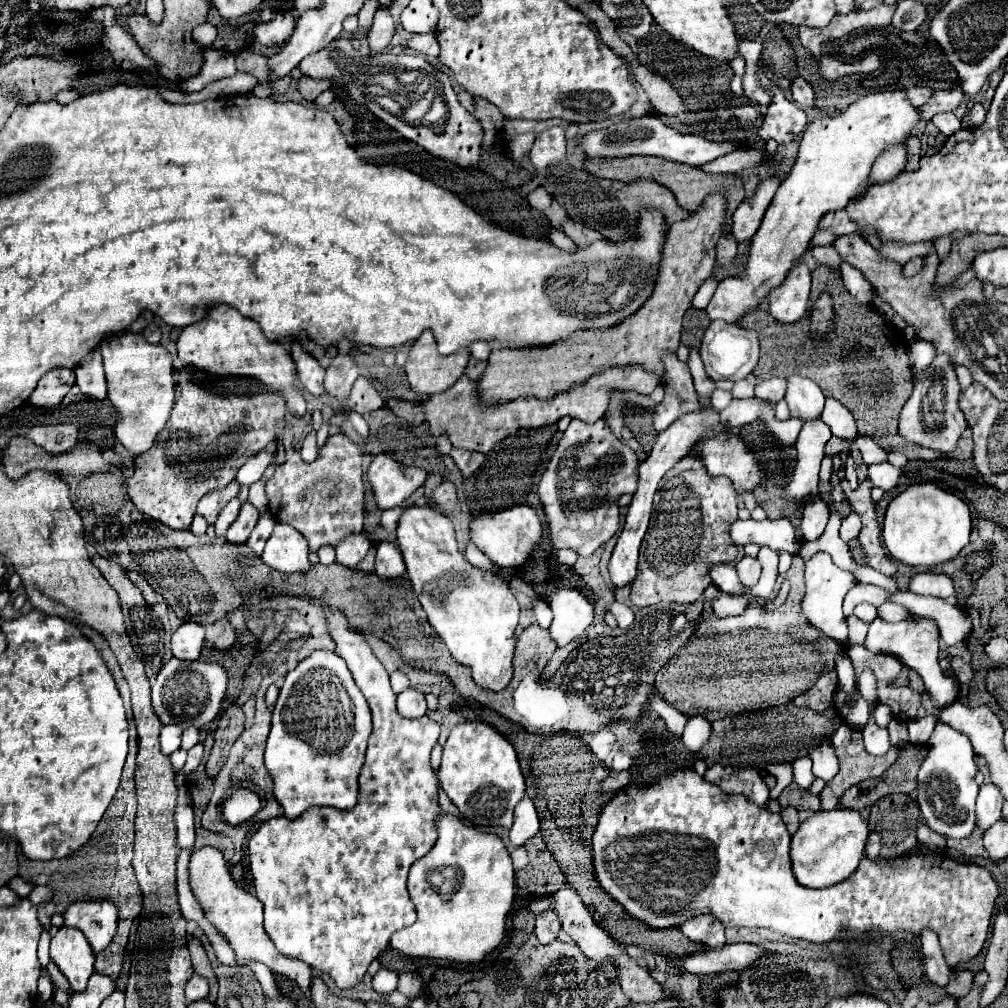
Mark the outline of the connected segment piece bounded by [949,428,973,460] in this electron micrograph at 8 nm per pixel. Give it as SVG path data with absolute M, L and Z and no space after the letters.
M967 428L963 432L963 438L959 440L959 446L949 454L949 458L961 458L961 460L967 460L973 456L973 440L971 440L971 430Z

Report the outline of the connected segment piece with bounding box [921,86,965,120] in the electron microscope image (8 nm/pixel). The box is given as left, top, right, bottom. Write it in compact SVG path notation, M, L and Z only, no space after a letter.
M953 86L949 90L937 90L937 92L933 92L931 100L921 106L923 120L931 120L937 112L955 110L963 102L963 98L965 98L965 94L963 94L961 86Z

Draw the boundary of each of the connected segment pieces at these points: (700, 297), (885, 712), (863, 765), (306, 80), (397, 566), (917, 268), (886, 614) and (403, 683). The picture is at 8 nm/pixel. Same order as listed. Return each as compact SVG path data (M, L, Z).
M715 267L713 274L701 285L693 297L691 303L693 308L704 310L707 307L718 286L718 281L716 279L716 269L717 267Z
M879 704L877 710L875 710L875 720L877 720L879 726L887 726L887 724L893 720L893 712L891 712L891 708L885 706L885 704Z
M841 724L837 728L837 732L833 734L831 738L833 746L835 746L835 752L837 752L837 758L839 758L839 774L829 780L821 792L821 810L835 810L839 808L839 798L845 794L845 790L849 790L851 786L863 782L863 780L869 780L869 778L877 778L881 776L901 754L901 748L891 748L885 756L871 756L865 746L863 746L863 736L861 736L861 730L859 728L853 728L849 724Z
M303 76L299 80L299 92L307 102L313 102L323 90L327 90L331 86L333 86L333 80L329 80L329 78L317 80L317 78L311 78L311 76Z
M379 542L377 544L377 558L375 558L375 574L381 578L397 578L405 574L405 562L401 550L393 542Z
M917 256L917 258L911 258L905 266L903 266L903 276L907 276L907 278L911 278L911 276L915 276L915 274L919 274L921 272L921 268L923 268L923 264L925 264L925 258L923 256Z
M885 602L881 608L879 608L879 616L887 622L901 622L909 616L909 610L905 606L899 606L899 604L889 604Z
M401 670L391 672L391 686L393 686L393 692L395 692L395 694L403 692L403 690L409 686L409 680L407 680L405 672L401 672Z

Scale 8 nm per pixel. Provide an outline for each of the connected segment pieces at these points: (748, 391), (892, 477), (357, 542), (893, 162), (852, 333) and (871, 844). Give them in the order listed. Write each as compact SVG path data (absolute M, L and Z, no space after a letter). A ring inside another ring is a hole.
M741 380L733 386L731 394L733 394L733 398L751 398L753 396L753 384L749 380Z
M881 462L881 464L871 464L869 466L869 480L873 482L873 486L881 488L881 490L891 490L897 480L899 480L899 474L901 470L891 466L889 462Z
M349 536L349 540L343 540L335 548L337 562L353 570L367 556L369 548L371 548L371 540L367 536Z
M905 146L901 148L889 148L889 152L885 152L885 156L881 156L877 160L877 164L873 166L871 184L883 184L889 182L891 178L895 178L905 166Z
M819 266L811 272L811 300L809 314L793 324L779 324L775 320L759 322L759 344L761 358L755 368L755 378L771 378L789 374L809 376L819 384L825 396L833 396L843 406L849 408L857 422L857 430L861 436L883 438L889 434L897 434L897 418L911 396L913 378L911 378L911 362L907 356L907 344L901 332L891 326L885 316L873 306L859 306L849 298L839 272L831 272L827 266ZM829 292L833 302L833 310L837 312L827 334L811 338L809 334L809 318L819 296Z
M891 794L881 798L877 804L873 804L871 808L871 816L869 816L869 840L867 840L867 848L865 854L867 858L895 858L901 856L909 850L913 850L919 842L917 842L917 822L921 818L919 806L915 804L915 800L907 794Z

